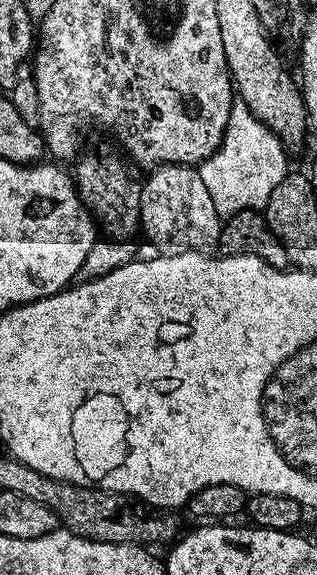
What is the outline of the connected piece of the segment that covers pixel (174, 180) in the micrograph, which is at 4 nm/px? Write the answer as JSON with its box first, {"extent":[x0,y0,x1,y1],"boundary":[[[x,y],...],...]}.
{"extent":[140,165,223,251],"boundary":[[[162,165],[148,172],[149,180],[141,183],[140,230],[149,234],[157,249],[200,251],[218,242],[223,218],[215,209],[198,168],[193,165]]]}

